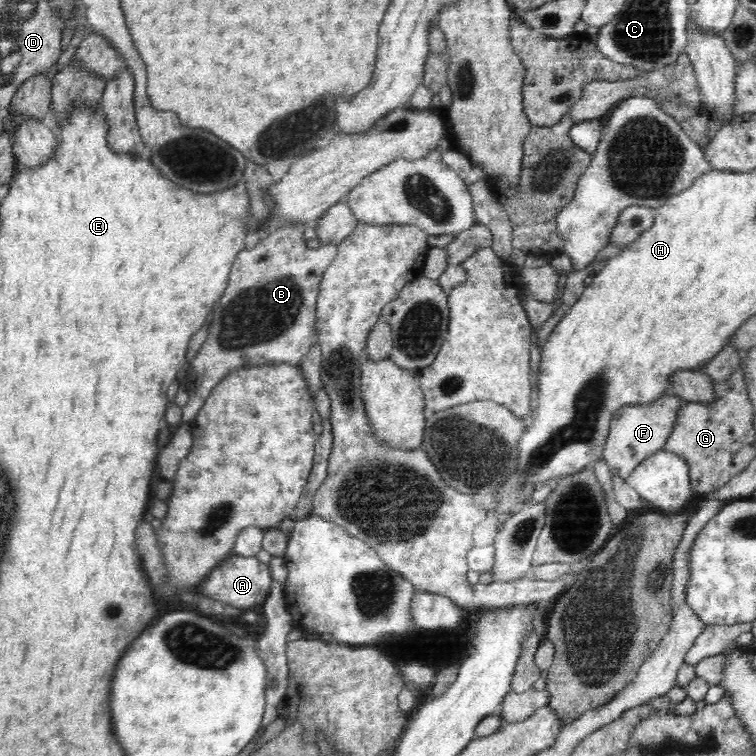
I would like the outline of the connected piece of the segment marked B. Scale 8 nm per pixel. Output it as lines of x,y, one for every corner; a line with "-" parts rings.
301,221
280,226
273,230
266,238
257,243
254,248
241,250
235,258
230,271
229,283
226,290
218,299
218,305
212,314
208,326
208,338
199,348
190,364
190,372
184,379
184,385
189,398
181,410
179,420
192,423
209,398
210,391
217,384
233,372
241,368
268,366
268,363
288,363
298,366
302,359
317,343
316,333
316,304
321,287
323,272
333,262
336,256
334,243
320,243
318,248
310,249
306,246
304,229

